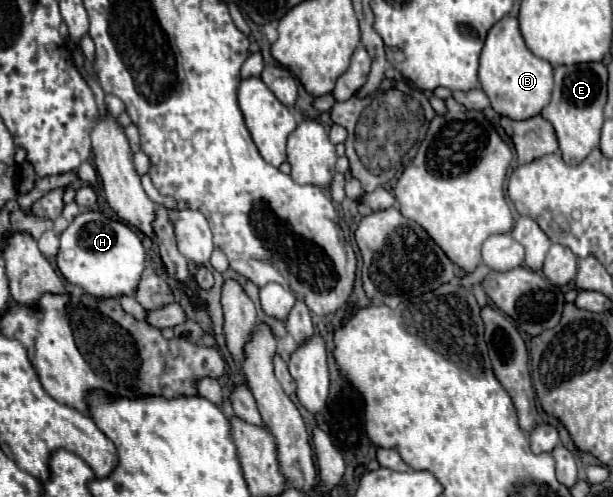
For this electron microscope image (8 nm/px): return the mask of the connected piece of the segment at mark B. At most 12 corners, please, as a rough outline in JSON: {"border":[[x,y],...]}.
{"border":[[504,16],[490,28],[478,78],[492,108],[532,118],[550,102],[552,64]]}

